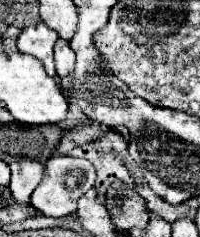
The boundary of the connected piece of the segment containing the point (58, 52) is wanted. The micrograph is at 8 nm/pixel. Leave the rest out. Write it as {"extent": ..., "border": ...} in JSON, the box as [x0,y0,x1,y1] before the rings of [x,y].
{"extent":[54,39,74,79],"border":[[[58,39],[56,47],[54,47],[54,61],[56,61],[56,73],[60,79],[70,77],[74,71],[74,51],[70,49],[70,45],[62,39]]]}

